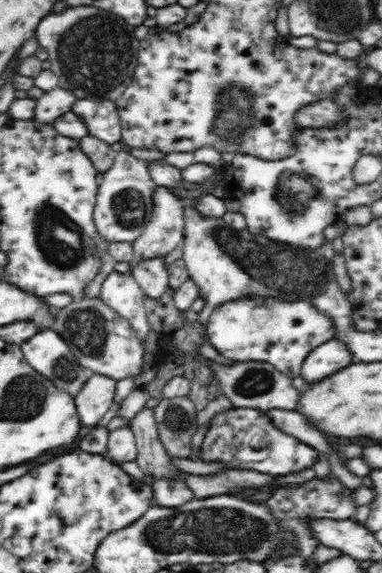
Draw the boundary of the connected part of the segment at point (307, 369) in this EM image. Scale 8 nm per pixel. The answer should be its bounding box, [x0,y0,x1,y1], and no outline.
[301,339,353,385]

